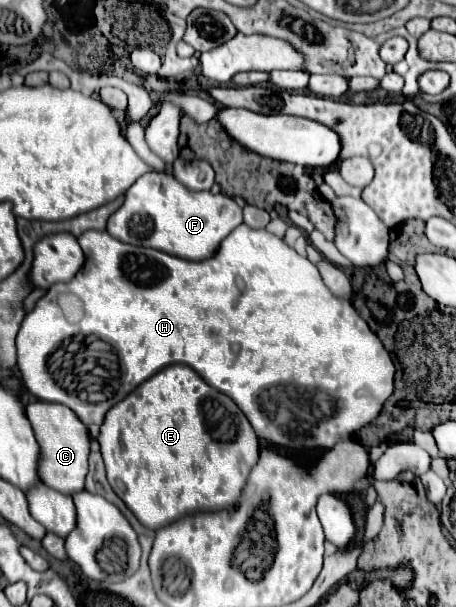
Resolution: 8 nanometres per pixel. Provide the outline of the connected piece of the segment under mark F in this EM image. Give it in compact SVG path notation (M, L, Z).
M147 173L125 191L125 201L109 217L107 231L123 243L159 249L189 261L203 261L213 257L225 235L241 223L243 209L231 197L191 191L169 173Z

